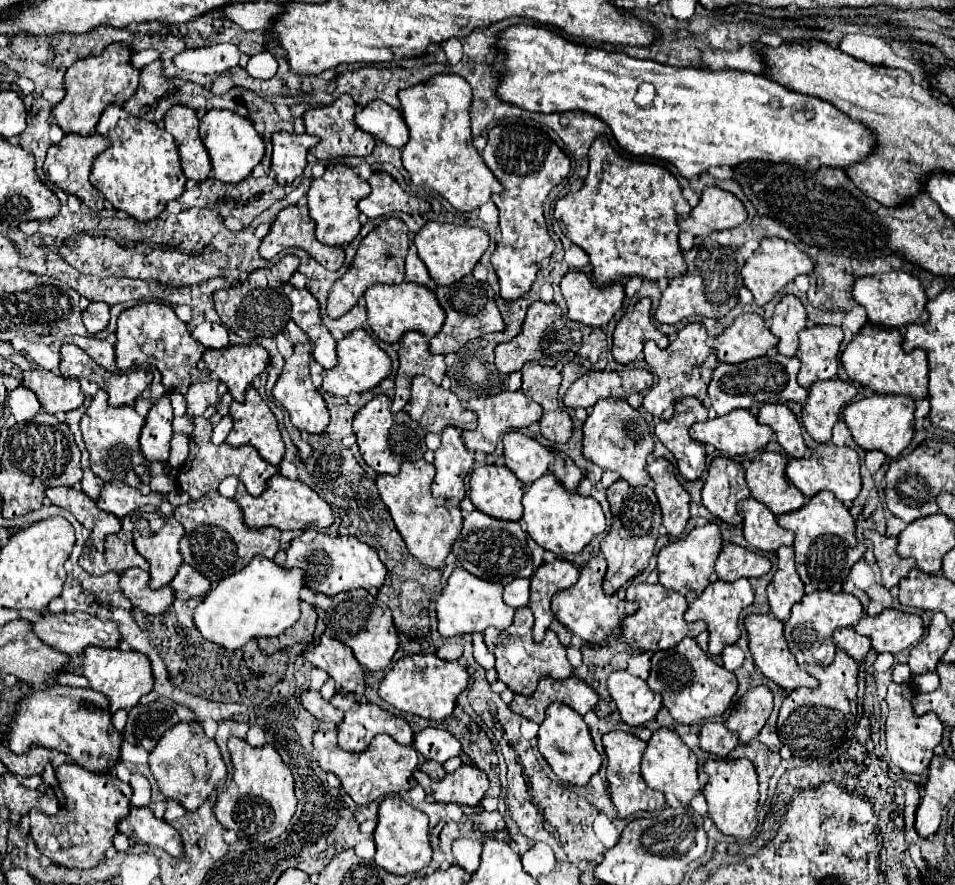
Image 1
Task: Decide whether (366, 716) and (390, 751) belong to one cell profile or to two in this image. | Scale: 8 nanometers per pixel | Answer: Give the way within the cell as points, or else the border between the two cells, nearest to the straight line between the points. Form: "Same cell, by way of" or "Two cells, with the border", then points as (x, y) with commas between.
Two cells, with the border (336, 729), (340, 748), (351, 753), (360, 753), (366, 750), (370, 742), (378, 734), (390, 735), (390, 738), (398, 741), (401, 745), (412, 745)

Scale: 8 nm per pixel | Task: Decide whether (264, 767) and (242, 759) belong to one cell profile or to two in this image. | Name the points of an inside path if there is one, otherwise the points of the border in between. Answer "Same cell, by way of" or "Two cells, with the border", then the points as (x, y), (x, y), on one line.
Same cell, by way of (253, 765)

